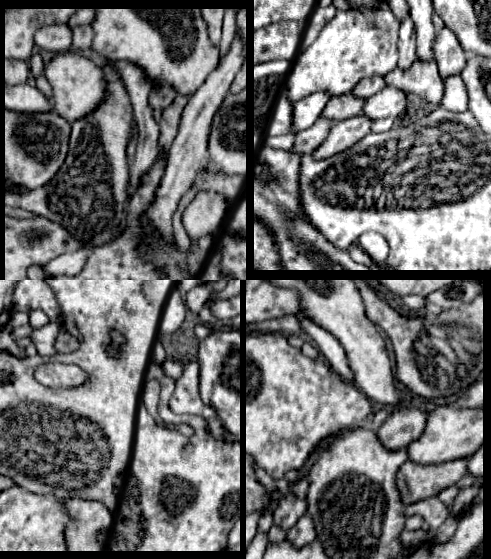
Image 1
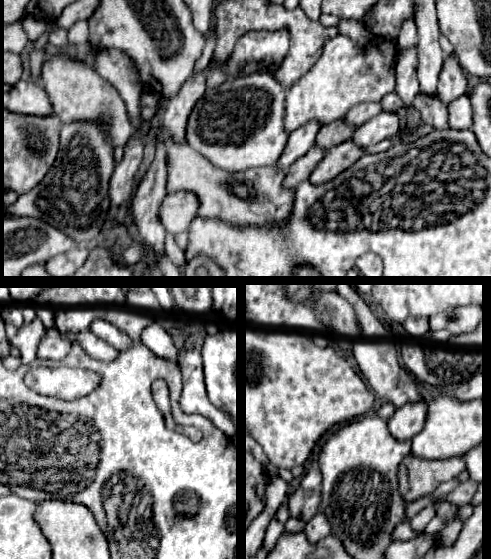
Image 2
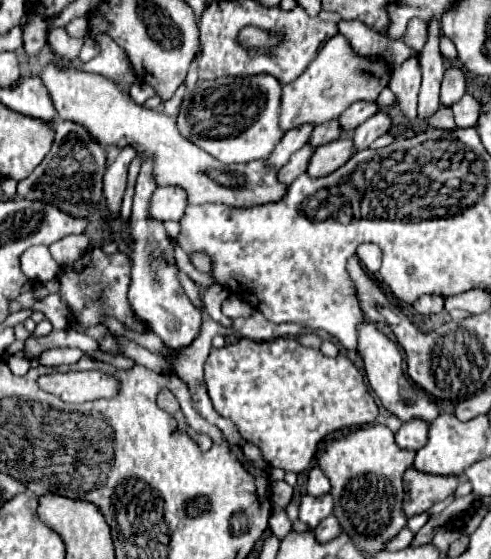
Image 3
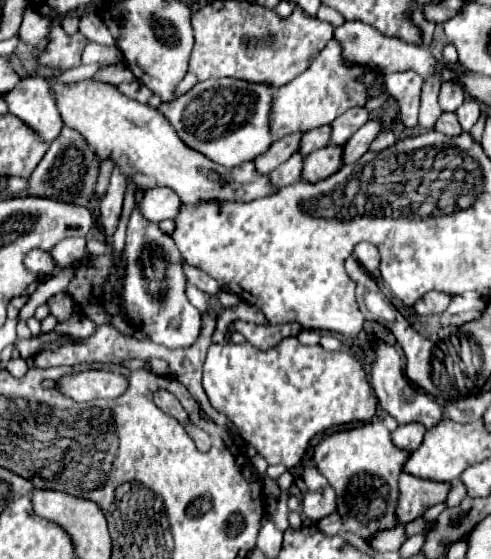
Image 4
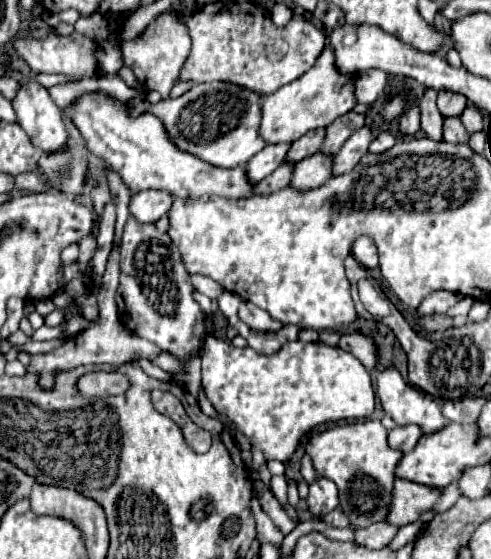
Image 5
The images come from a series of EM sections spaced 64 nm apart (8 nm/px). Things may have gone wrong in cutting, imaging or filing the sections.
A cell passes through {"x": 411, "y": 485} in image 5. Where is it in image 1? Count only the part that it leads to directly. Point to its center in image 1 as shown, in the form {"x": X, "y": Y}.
{"x": 423, "y": 482}

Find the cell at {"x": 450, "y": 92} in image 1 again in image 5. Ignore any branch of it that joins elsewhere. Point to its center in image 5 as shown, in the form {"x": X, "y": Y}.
{"x": 471, "y": 118}

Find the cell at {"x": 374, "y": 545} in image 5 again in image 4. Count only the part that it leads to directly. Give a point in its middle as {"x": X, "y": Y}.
{"x": 393, "y": 540}

